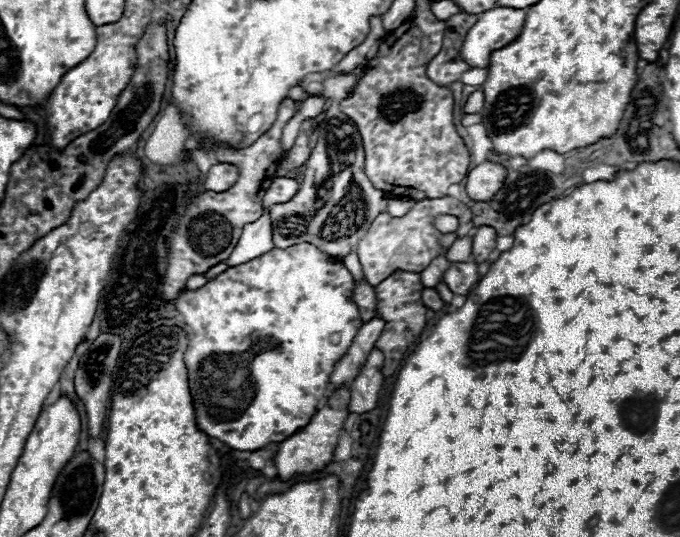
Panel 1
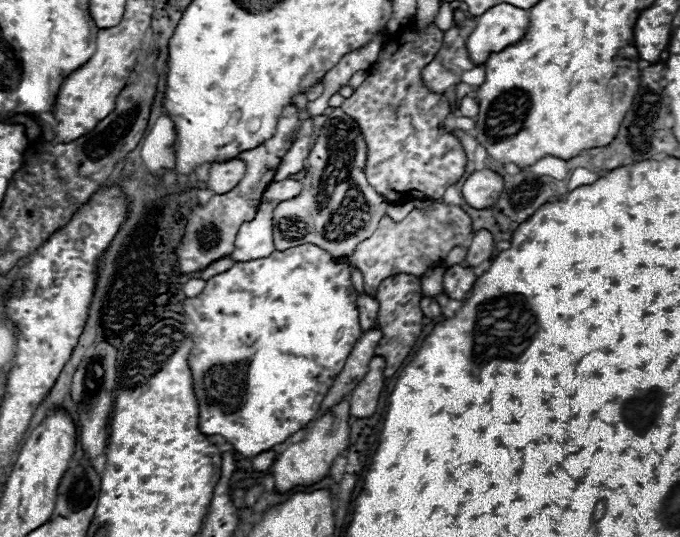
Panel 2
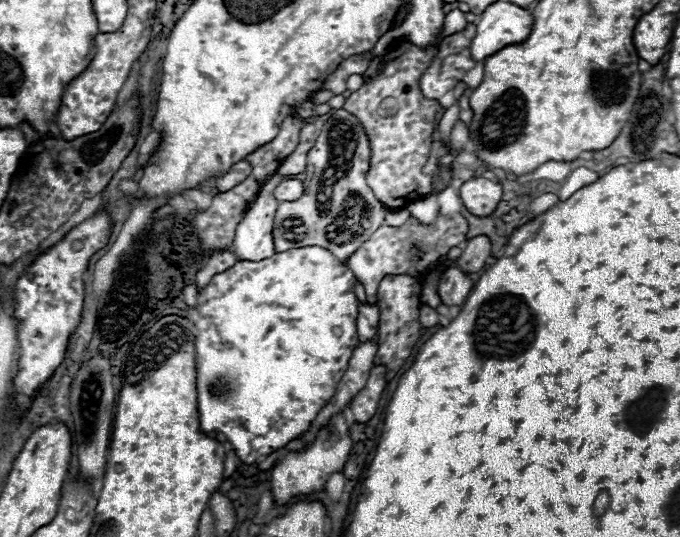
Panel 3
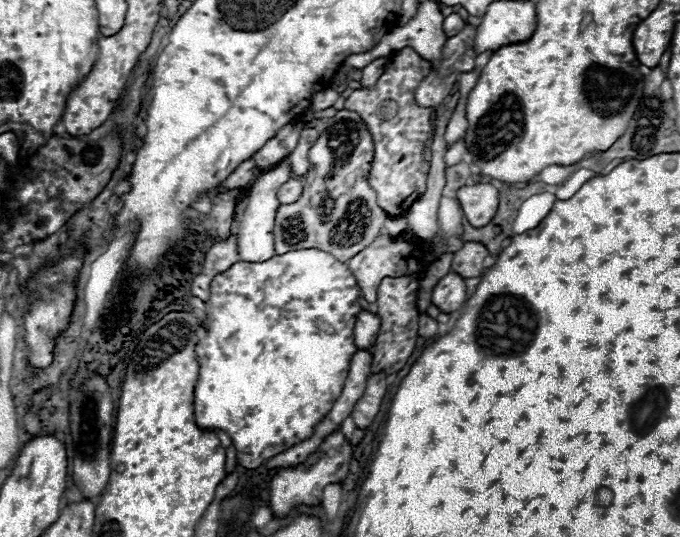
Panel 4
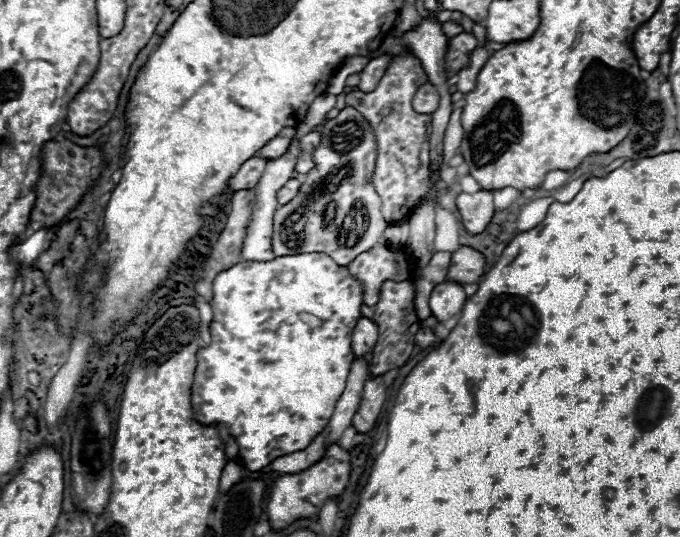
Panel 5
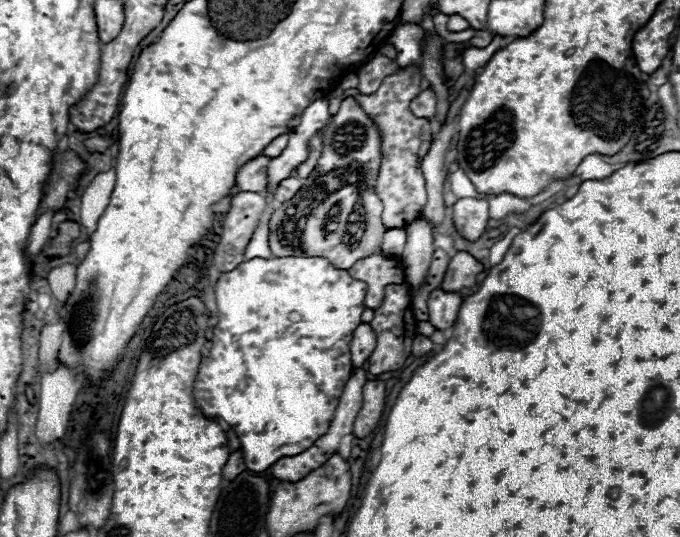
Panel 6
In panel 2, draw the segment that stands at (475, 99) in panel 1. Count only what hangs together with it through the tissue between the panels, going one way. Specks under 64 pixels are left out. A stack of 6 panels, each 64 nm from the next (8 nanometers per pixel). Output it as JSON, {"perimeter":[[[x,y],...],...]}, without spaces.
{"perimeter":[[[464,96],[462,100],[460,100],[460,114],[462,116],[466,116],[466,118],[474,118],[476,114],[478,114],[478,104],[476,104],[476,100],[474,98],[470,98],[470,96]]]}

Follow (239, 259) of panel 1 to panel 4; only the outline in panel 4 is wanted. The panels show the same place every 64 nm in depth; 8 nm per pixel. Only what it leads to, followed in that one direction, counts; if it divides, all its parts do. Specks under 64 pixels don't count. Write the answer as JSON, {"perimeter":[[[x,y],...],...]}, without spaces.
{"perimeter":[[[280,160],[270,170],[264,170],[260,174],[260,178],[256,180],[256,184],[250,188],[248,208],[246,208],[246,212],[244,212],[242,220],[240,220],[240,230],[238,230],[238,254],[240,254],[240,260],[244,260],[244,262],[264,262],[264,260],[270,260],[274,256],[272,230],[274,230],[274,216],[276,216],[276,210],[280,206],[280,202],[276,200],[276,192],[290,178],[292,178],[290,164],[286,160]]]}

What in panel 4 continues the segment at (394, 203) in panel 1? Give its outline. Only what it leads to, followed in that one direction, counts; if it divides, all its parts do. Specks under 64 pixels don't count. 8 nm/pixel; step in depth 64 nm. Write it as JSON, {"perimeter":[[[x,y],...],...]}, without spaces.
{"perimeter":[[[388,216],[388,218],[386,218],[386,224],[384,224],[384,230],[386,230],[390,236],[400,236],[402,232],[408,230],[406,218],[404,218],[404,216]]]}

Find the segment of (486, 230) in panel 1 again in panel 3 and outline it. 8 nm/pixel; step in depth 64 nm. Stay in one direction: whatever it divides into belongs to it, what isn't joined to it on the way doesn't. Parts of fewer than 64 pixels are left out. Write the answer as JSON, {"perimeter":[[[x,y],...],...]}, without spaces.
{"perimeter":[[[476,236],[466,242],[466,248],[462,250],[462,256],[454,262],[456,268],[460,268],[466,274],[480,272],[484,268],[486,258],[490,256],[490,240],[486,236]]]}

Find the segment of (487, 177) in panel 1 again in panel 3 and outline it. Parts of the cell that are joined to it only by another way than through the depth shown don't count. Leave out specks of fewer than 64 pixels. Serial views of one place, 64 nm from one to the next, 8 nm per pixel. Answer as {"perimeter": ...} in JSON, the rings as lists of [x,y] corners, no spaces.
{"perimeter":[[[472,178],[462,184],[460,198],[470,214],[484,218],[496,210],[502,198],[502,186],[486,178]]]}

